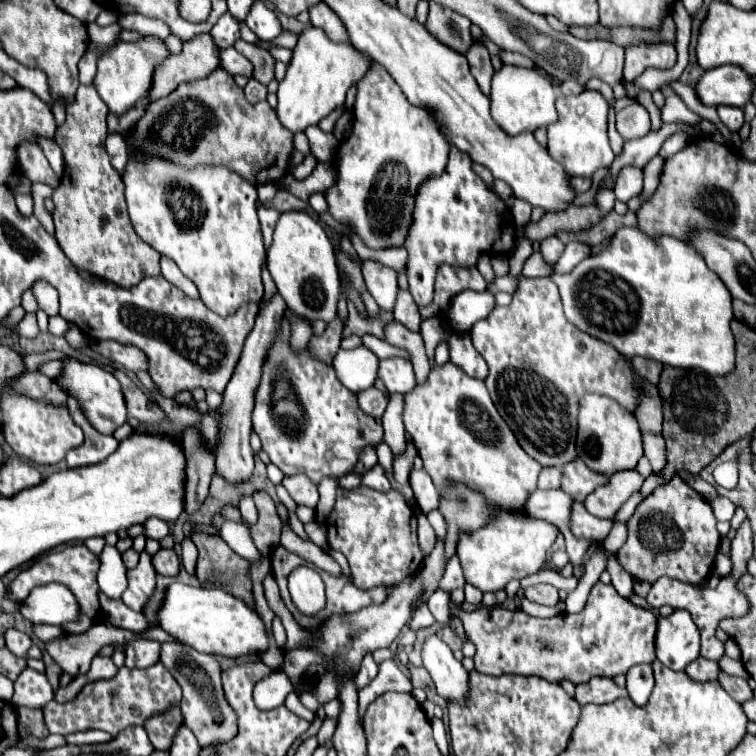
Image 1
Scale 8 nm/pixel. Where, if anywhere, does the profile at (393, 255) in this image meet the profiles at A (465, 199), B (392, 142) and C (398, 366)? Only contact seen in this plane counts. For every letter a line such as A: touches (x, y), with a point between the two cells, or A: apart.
A: touches (408, 256)
B: touches (370, 247)
C: apart

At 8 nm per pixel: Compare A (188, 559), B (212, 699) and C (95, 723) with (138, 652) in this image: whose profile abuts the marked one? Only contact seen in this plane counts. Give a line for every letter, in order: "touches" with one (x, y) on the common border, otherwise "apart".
A: apart
B: touches (160, 651)
C: touches (140, 667)

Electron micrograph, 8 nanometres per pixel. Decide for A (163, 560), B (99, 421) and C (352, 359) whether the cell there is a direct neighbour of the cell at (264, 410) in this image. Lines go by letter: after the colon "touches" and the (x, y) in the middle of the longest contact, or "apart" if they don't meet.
A: apart
B: apart
C: touches (341, 381)

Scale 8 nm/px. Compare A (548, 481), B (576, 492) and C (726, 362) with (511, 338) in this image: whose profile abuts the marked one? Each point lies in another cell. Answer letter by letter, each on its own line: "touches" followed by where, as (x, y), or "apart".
A: touches (552, 466)
B: touches (569, 462)
C: touches (580, 329)

